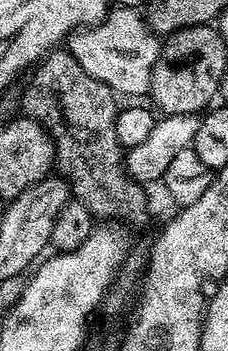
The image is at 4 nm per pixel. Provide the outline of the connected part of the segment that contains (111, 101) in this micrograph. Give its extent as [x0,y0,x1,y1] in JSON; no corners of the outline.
[22,49,147,222]

